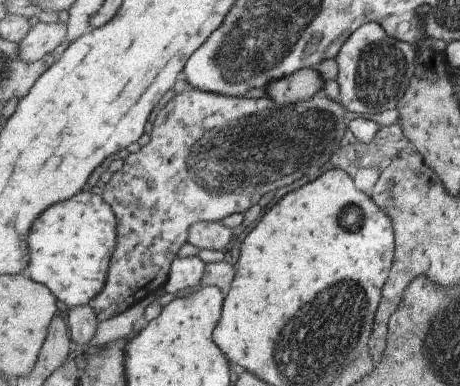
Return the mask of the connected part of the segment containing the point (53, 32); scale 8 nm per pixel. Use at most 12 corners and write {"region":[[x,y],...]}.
{"region":[[37,22],[20,43],[25,63],[43,60],[69,35],[68,23]]}

